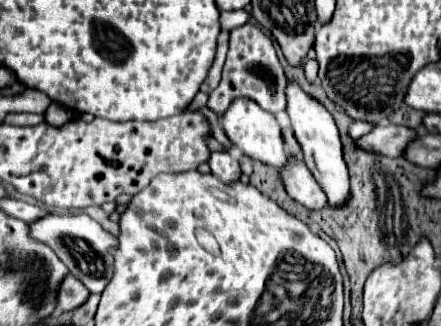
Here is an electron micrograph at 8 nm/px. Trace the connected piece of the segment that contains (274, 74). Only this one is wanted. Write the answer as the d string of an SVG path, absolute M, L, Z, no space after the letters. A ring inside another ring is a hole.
M247 22L235 30L231 30L229 52L227 52L227 60L223 66L223 76L221 76L219 86L209 94L207 106L213 112L223 114L233 98L243 96L243 98L255 100L263 110L275 114L279 110L285 110L285 92L283 92L285 82L287 82L287 78L279 64L273 40L263 32L261 26ZM259 68L265 68L265 74L255 74L255 70L259 70Z

